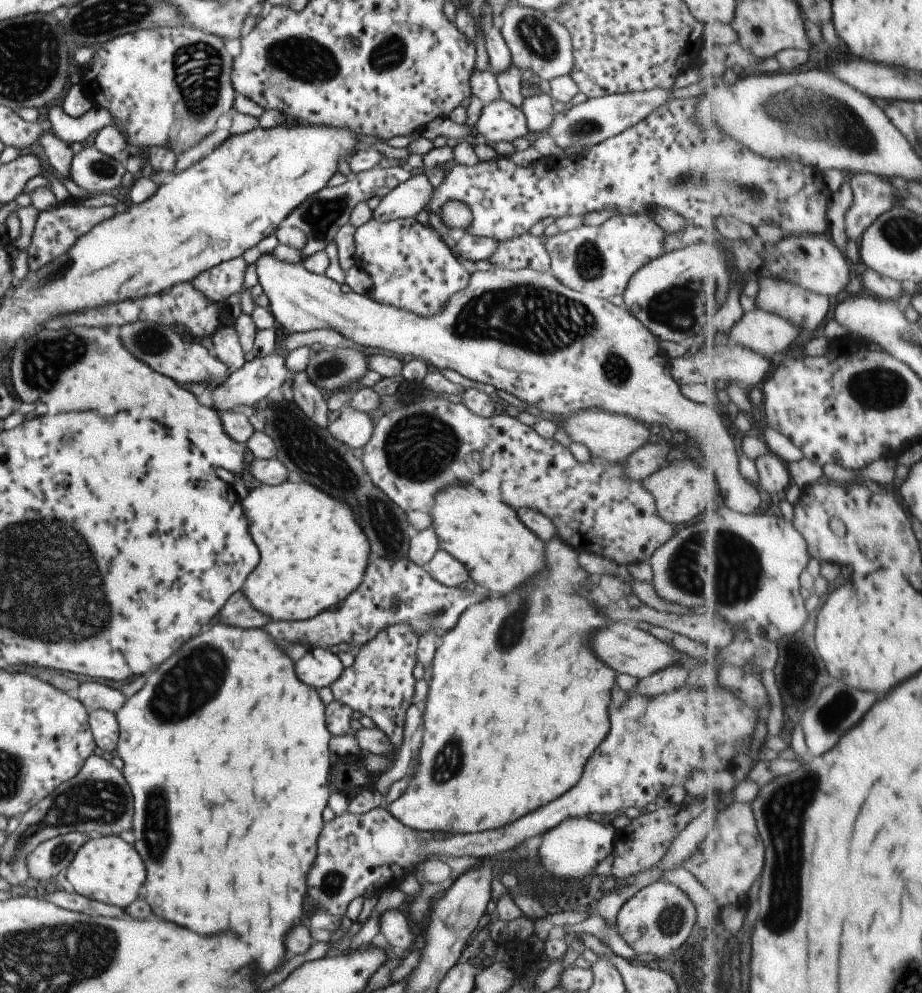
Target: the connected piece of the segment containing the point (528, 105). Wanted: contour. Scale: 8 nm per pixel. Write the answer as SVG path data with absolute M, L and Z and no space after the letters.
M533 83L525 86L520 109L525 115L526 125L531 132L544 131L552 121L552 98L545 92L534 87Z

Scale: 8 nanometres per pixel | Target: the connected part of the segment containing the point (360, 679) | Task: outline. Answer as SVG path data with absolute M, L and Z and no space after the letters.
M403 623L384 628L358 648L353 664L344 668L339 678L329 685L337 702L367 716L373 721L376 729L388 736L394 748L384 757L388 757L392 763L401 744L405 710L410 705L414 693L415 680L411 670L416 662L417 643L416 634Z

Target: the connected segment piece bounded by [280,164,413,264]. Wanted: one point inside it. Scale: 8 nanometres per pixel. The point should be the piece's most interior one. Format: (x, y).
(319, 216)

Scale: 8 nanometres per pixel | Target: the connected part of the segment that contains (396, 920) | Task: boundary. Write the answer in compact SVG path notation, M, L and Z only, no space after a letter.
M387 909L378 914L379 940L389 944L389 948L402 960L405 950L411 949L413 934L407 926L405 916L397 909Z

